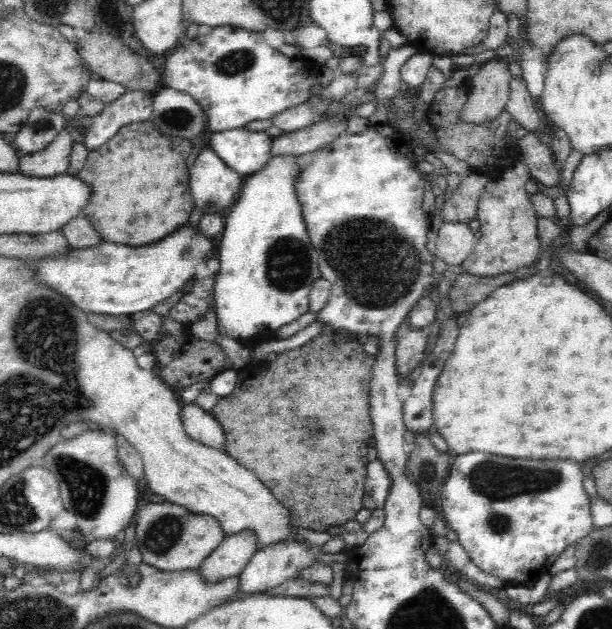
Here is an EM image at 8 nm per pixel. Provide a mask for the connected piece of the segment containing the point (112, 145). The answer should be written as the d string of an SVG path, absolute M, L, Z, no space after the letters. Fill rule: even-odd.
M148 120L122 127L110 141L104 142L104 145L89 153L86 165L77 177L86 184L90 183L94 193L92 193L90 205L84 207L82 213L100 232L102 241L129 246L152 244L153 241L161 240L188 222L188 217L194 207L194 199L188 191L189 177L188 169L186 169L186 159L190 151L192 151L192 146L189 139L162 135Z

